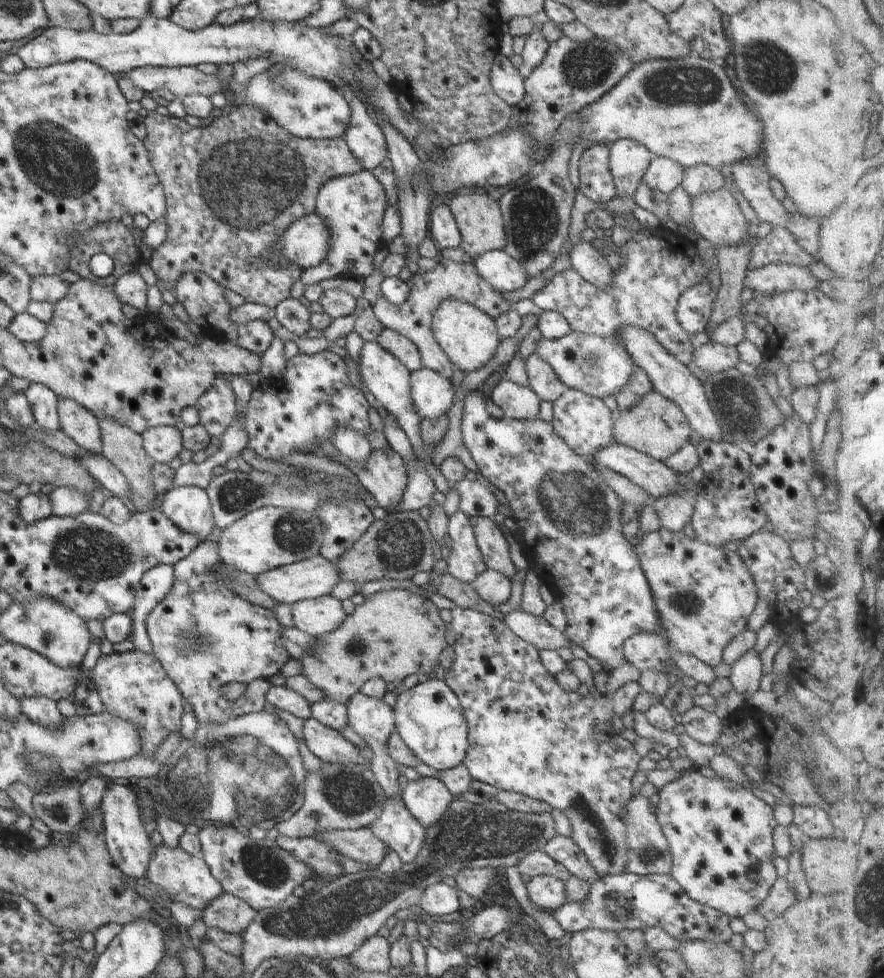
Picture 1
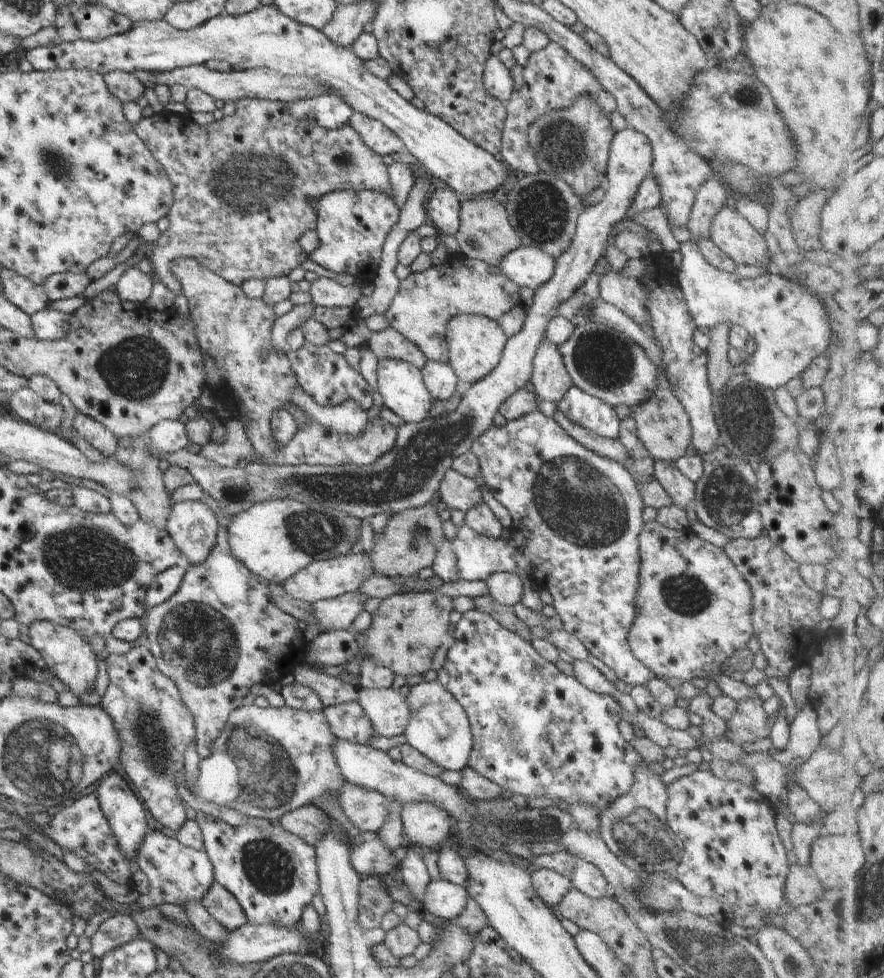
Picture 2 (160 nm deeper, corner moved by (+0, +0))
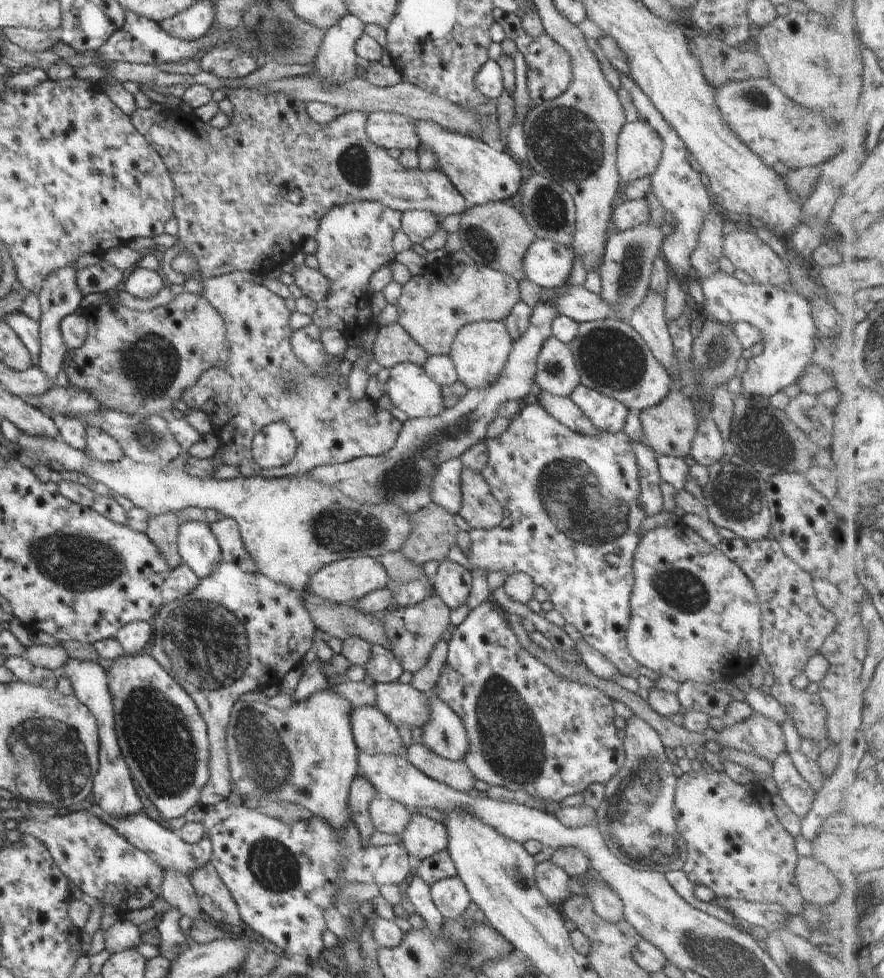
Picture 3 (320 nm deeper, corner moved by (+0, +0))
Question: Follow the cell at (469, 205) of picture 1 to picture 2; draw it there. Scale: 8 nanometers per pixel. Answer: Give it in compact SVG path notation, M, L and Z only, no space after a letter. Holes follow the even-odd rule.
M491 195L461 201L459 231L455 234L462 255L498 267L505 256L521 244L518 233L508 220L505 206Z

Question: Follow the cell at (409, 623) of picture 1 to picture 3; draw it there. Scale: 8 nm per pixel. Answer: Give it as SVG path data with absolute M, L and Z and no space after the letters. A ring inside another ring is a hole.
M438 595L426 597L412 606L396 606L385 612L382 622L391 644L390 652L405 671L415 673L427 664L434 645L441 640L445 630L452 628L449 616L450 609Z

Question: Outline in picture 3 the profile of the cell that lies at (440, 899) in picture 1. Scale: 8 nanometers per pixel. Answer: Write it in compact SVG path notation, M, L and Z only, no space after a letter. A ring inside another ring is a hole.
M458 875L434 883L431 886L431 899L444 919L460 917L472 901L466 885Z

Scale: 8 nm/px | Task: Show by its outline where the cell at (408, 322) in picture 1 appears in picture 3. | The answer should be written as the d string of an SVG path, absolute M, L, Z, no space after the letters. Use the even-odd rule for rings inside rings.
M455 251L451 255L451 262L440 267L436 264L427 266L424 275L412 275L402 285L402 292L398 302L398 324L417 342L428 355L448 355L455 336L459 330L470 323L480 321L503 321L520 301L518 281L510 275L476 264L466 253Z

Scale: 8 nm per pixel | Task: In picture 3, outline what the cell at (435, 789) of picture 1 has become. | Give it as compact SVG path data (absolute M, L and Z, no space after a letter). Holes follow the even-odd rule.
M410 811L411 819L401 834L403 847L410 856L422 860L447 850L447 832L442 823Z

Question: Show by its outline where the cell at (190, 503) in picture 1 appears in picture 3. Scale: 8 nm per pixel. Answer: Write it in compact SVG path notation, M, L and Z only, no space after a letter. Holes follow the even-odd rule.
M181 522L177 545L182 562L186 563L199 579L209 577L221 559L221 548L206 522Z

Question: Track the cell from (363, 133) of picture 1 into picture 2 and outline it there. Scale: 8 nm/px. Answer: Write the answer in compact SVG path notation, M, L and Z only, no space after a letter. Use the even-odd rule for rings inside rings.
M353 112L348 123L361 136L362 142L380 156L405 150L402 139L379 120Z

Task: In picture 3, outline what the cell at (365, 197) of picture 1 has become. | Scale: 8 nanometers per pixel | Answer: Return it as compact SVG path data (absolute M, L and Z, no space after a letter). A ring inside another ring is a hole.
M359 201L346 205L333 206L319 222L314 238L316 239L316 260L319 271L330 281L326 295L316 303L316 310L311 314L311 322L323 329L336 329L346 338L354 336L358 330L366 328L375 317L370 307L369 278L382 265L390 265L395 261L399 249L394 248L394 235L401 230L401 212L392 210L378 201Z

